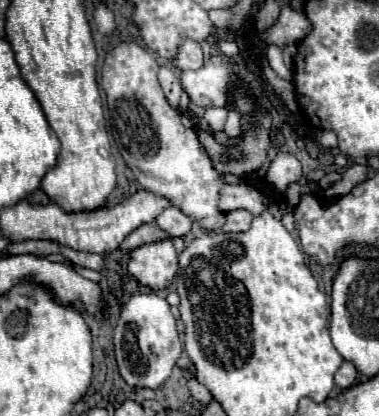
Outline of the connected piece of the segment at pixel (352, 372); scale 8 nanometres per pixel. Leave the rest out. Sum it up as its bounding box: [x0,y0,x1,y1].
[336,362,358,388]

